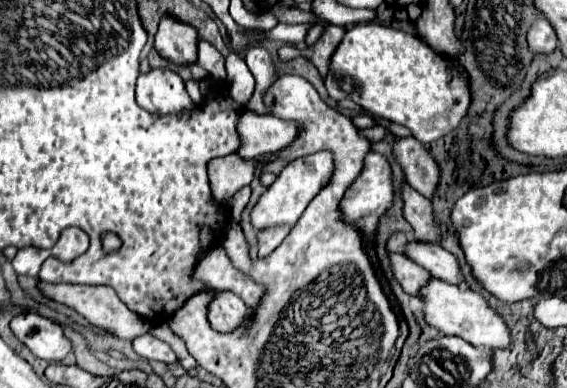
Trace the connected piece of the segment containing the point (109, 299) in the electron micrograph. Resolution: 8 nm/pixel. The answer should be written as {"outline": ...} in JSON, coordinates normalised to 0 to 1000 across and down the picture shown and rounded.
{"outline":[[[71,722],[67,742],[79,765],[86,765],[86,771],[93,771],[101,781],[111,781],[111,786],[132,796],[153,827],[160,822],[157,827],[160,838],[168,838],[168,843],[175,843],[175,848],[203,863],[206,874],[228,874],[228,879],[235,879],[238,869],[245,869],[245,863],[252,863],[252,858],[263,853],[263,838],[252,832],[238,807],[231,807],[224,796],[224,786],[206,765],[206,755],[196,740],[185,740],[185,735],[164,740],[164,735],[93,732]]]}

